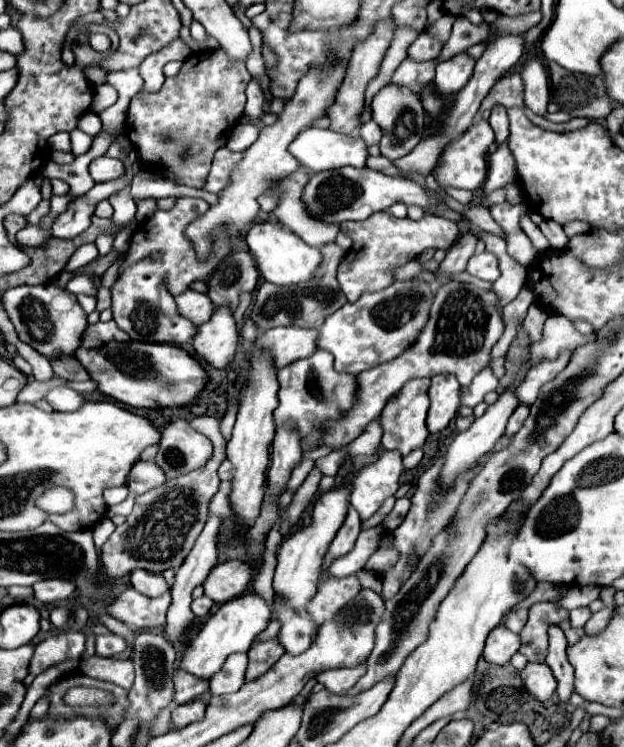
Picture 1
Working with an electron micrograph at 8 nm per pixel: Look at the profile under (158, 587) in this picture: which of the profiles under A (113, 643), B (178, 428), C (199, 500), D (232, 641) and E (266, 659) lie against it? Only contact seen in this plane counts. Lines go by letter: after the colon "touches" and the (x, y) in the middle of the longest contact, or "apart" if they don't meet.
A: apart
B: apart
C: touches (142, 568)
D: apart
E: apart

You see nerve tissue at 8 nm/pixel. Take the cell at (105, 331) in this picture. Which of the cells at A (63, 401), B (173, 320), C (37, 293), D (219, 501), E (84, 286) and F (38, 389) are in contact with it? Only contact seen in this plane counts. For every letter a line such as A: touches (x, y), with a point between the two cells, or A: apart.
A: apart
B: touches (121, 328)
C: touches (82, 335)
D: apart
E: apart
F: apart

